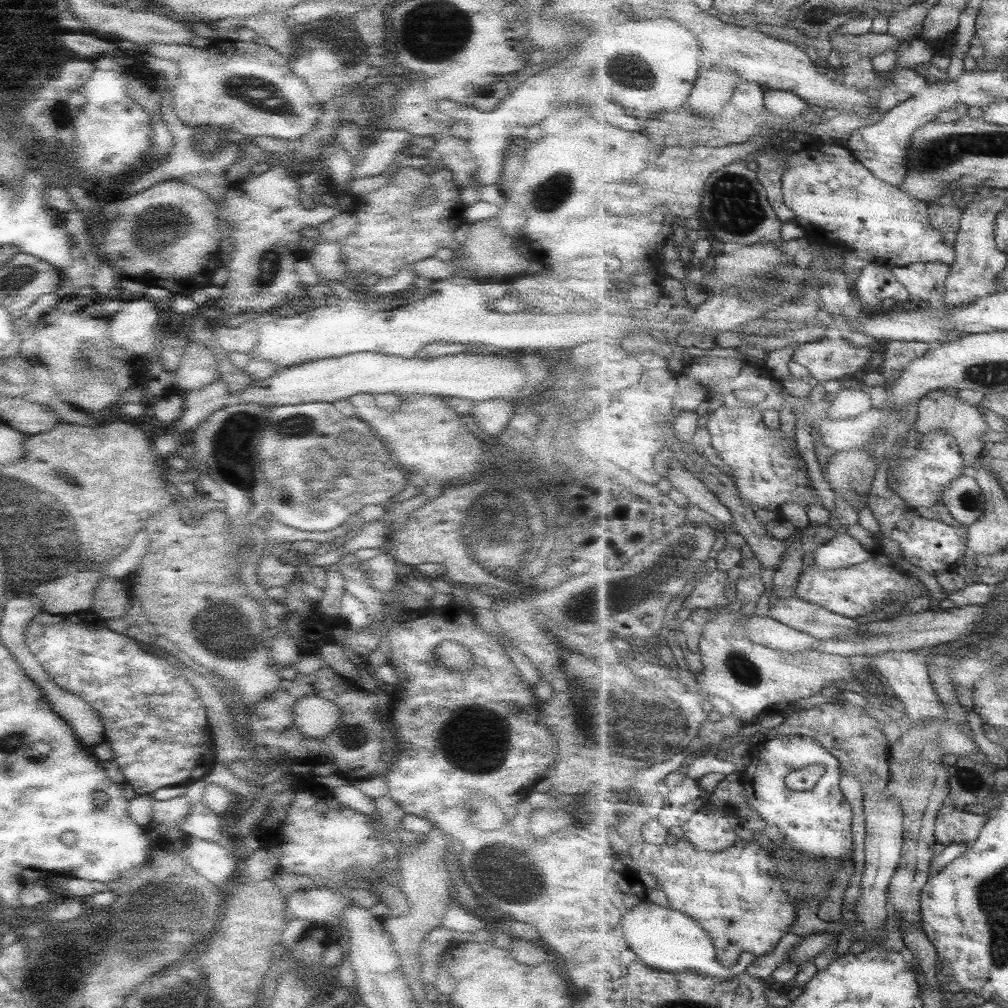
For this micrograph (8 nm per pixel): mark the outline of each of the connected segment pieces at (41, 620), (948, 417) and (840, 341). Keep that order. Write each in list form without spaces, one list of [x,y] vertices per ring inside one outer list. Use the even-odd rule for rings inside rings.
[[[80,611],[73,612],[72,614],[50,614],[49,612],[41,612],[36,615],[28,625],[25,639],[28,648],[32,651],[32,654],[38,659],[38,662],[44,667],[45,672],[64,690],[73,692],[84,699],[88,704],[92,705],[100,715],[100,718],[104,721],[105,740],[110,743],[113,750],[113,759],[120,767],[120,770],[125,776],[125,781],[131,783],[136,794],[145,795],[152,794],[159,788],[172,786],[175,784],[183,784],[184,786],[190,786],[194,781],[200,780],[203,776],[206,776],[212,765],[215,763],[215,748],[213,745],[212,731],[209,729],[207,721],[207,710],[199,697],[198,692],[194,688],[194,685],[187,680],[186,676],[180,672],[178,667],[169,663],[168,659],[160,656],[160,654],[150,654],[146,652],[140,642],[134,638],[128,637],[126,634],[118,633],[111,630],[108,625],[96,611]]]
[[[960,389],[931,391],[922,401],[918,402],[918,408],[915,409],[914,414],[918,417],[919,435],[934,435],[934,433],[938,433],[938,429],[944,430],[944,433],[954,436],[960,444],[966,468],[976,468],[988,446],[983,438],[986,436],[986,432],[990,432],[990,427],[982,413],[983,404],[970,406],[960,397],[960,391]]]
[[[841,335],[826,336],[822,340],[795,345],[793,360],[808,368],[820,383],[830,384],[838,379],[851,378],[854,372],[870,364],[874,352],[871,347],[858,348]]]

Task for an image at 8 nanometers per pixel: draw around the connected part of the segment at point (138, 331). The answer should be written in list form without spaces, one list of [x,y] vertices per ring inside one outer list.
[[[134,300],[126,302],[124,308],[120,307],[119,311],[112,317],[110,324],[111,346],[121,348],[125,354],[143,354],[152,350],[156,340],[154,338],[154,328],[160,324],[160,310],[156,308],[154,302],[150,300]]]

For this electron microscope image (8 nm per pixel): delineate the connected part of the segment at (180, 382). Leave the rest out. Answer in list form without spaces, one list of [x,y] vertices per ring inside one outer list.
[[[190,341],[179,364],[175,390],[185,395],[192,392],[192,389],[206,388],[208,384],[214,384],[216,377],[220,377],[220,372],[212,349],[202,343]]]

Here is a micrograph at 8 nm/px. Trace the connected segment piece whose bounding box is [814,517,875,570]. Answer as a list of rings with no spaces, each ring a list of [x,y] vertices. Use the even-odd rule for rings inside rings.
[[[833,517],[828,524],[838,532],[838,536],[814,552],[815,568],[838,570],[866,562],[875,555],[871,550],[866,550],[862,542],[847,534],[848,528],[838,524]]]

